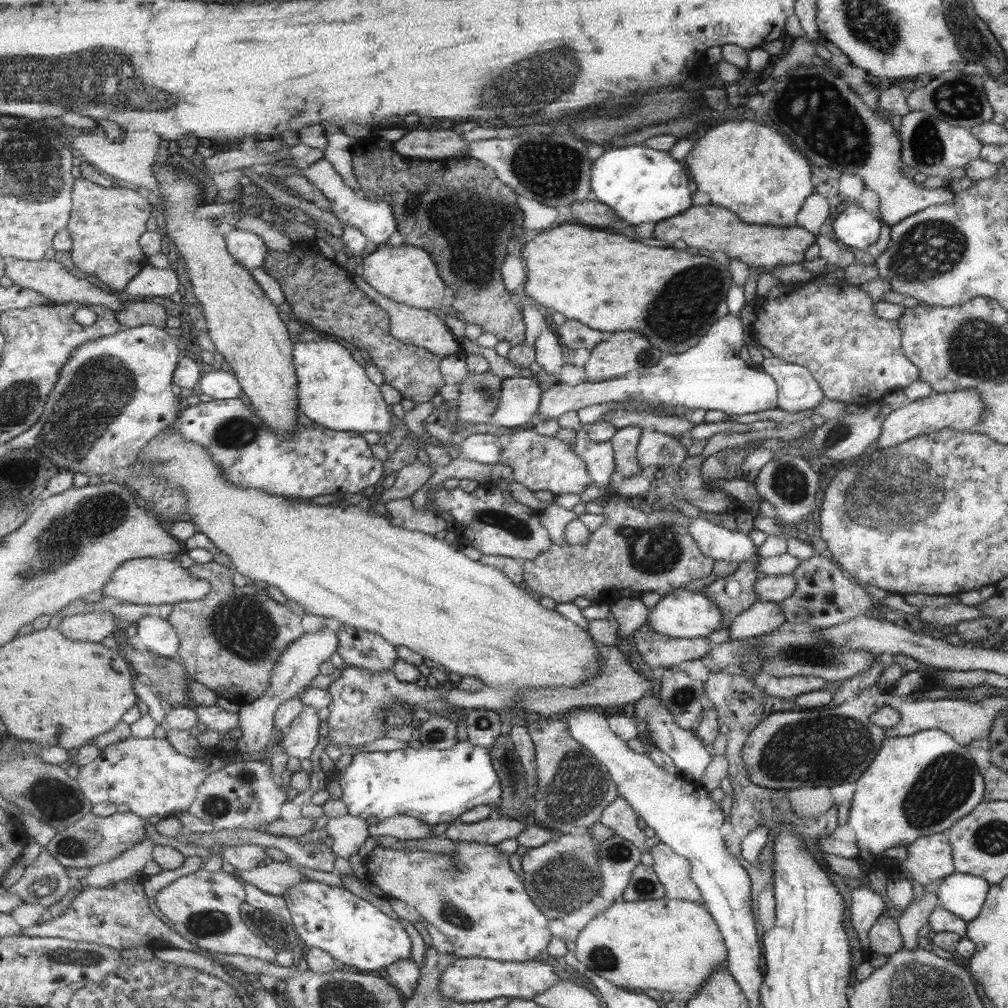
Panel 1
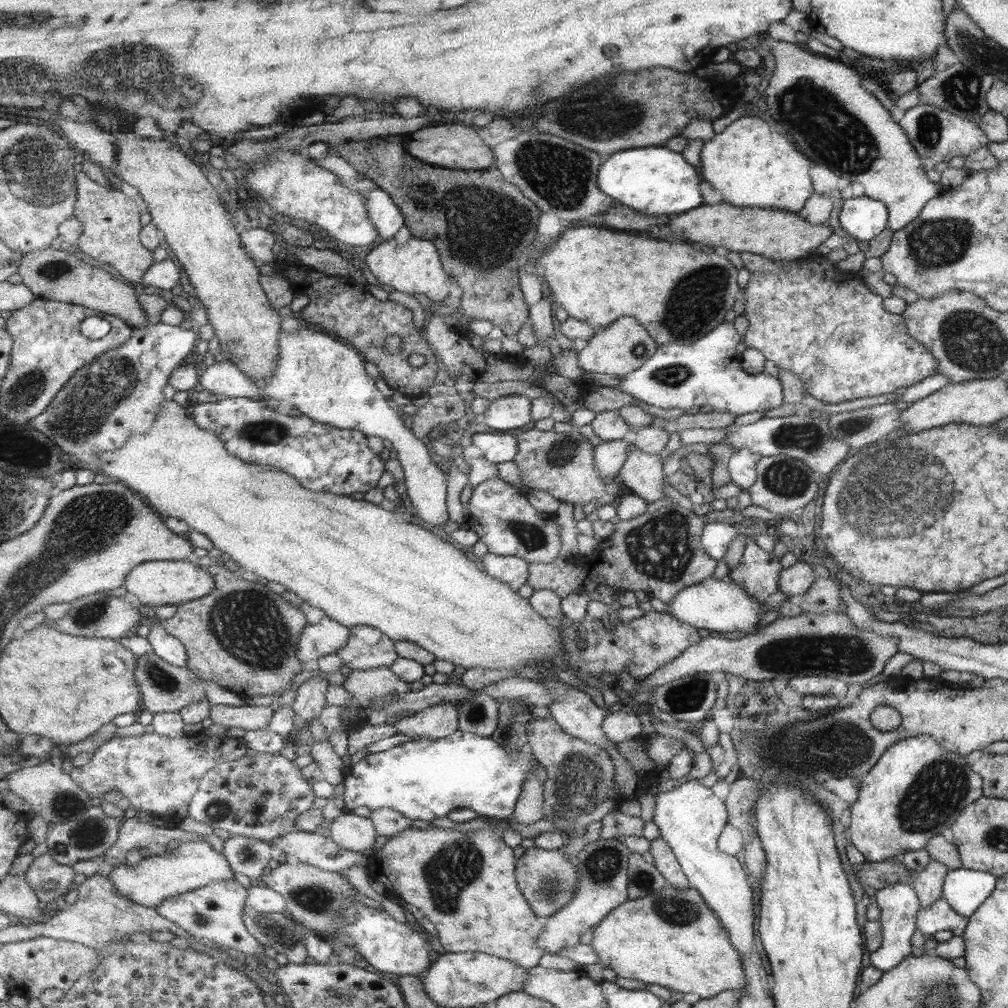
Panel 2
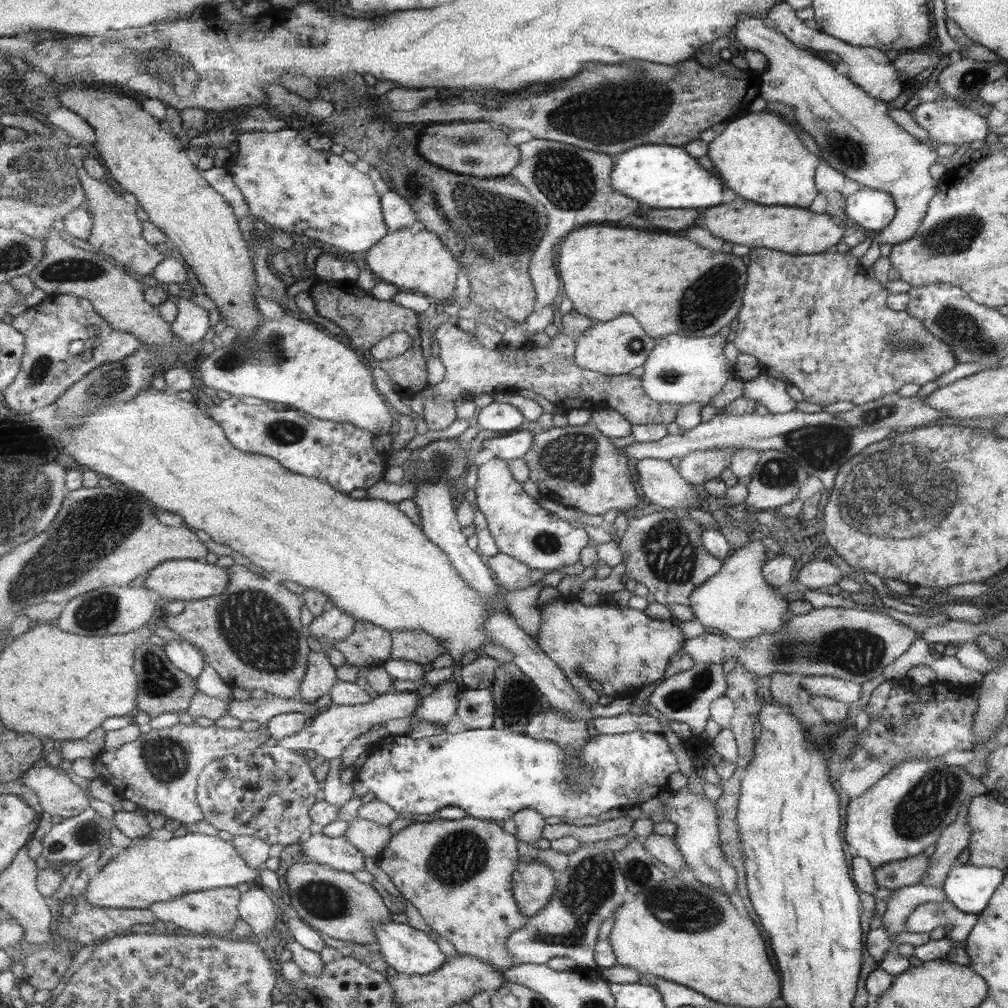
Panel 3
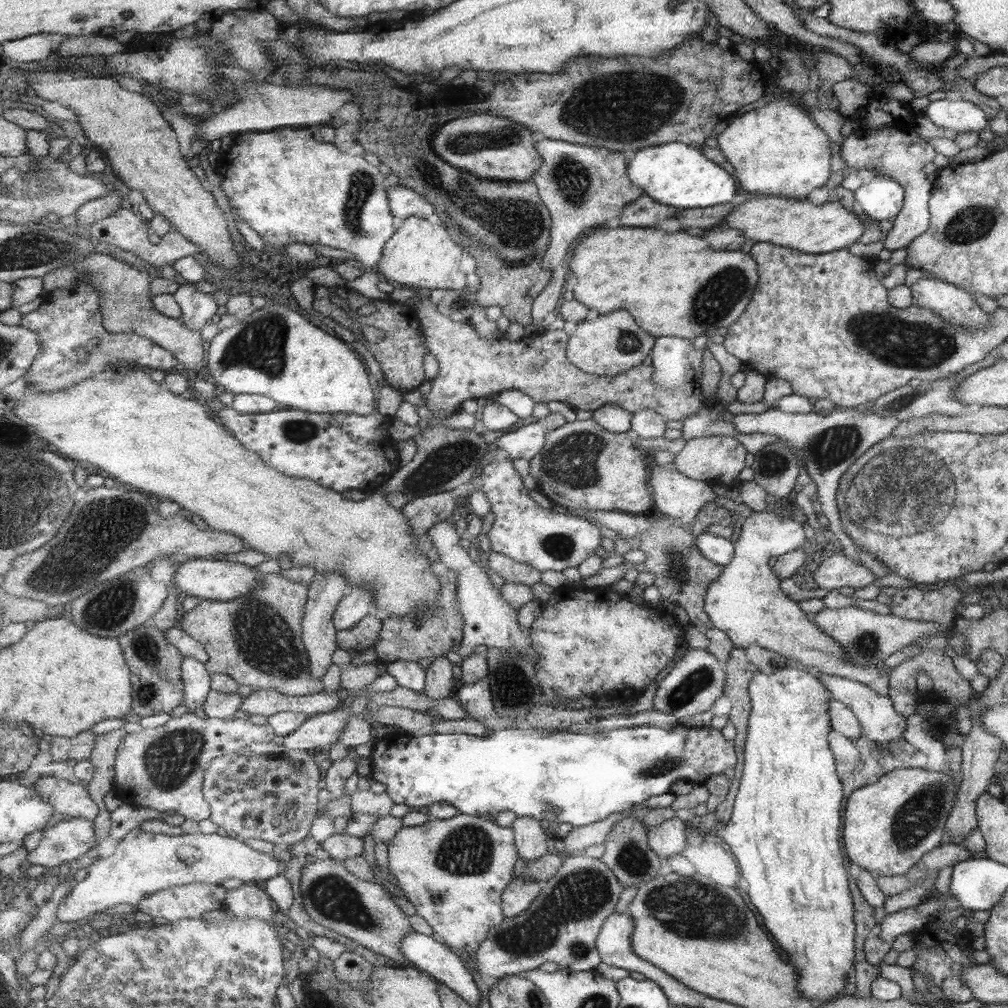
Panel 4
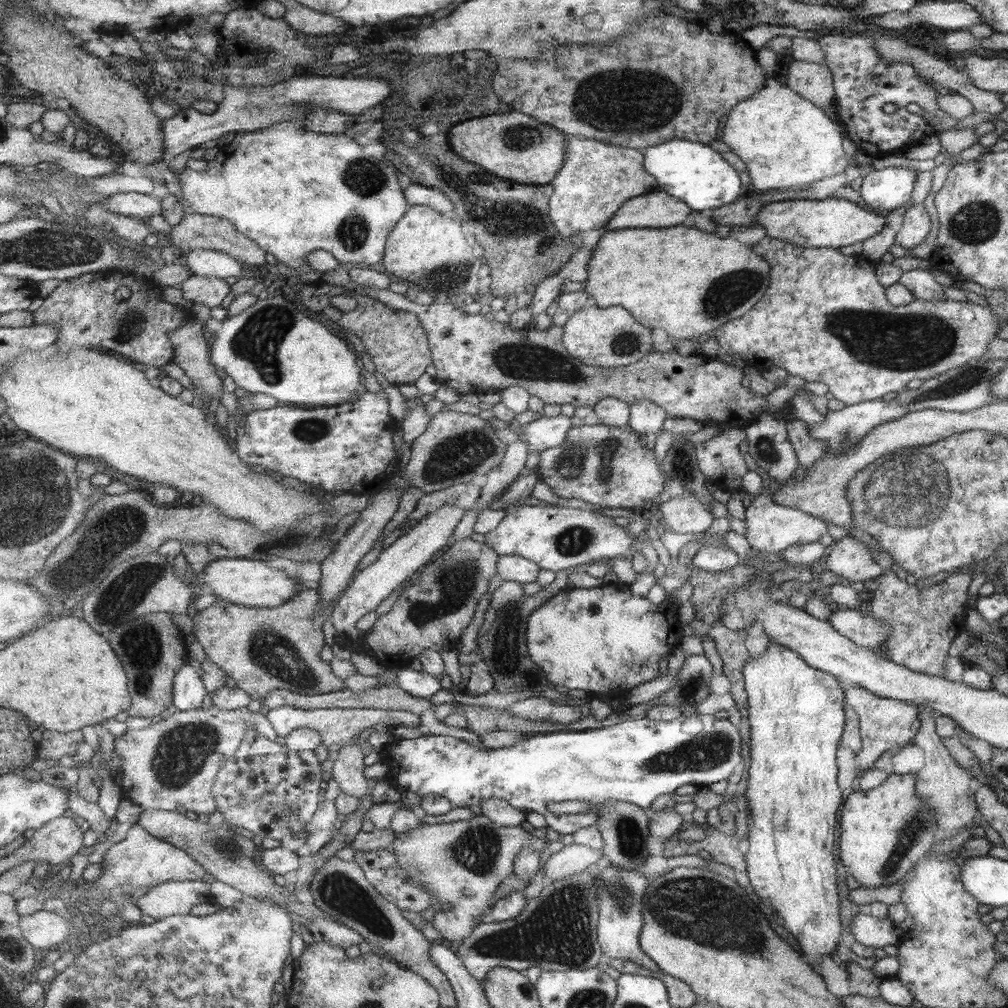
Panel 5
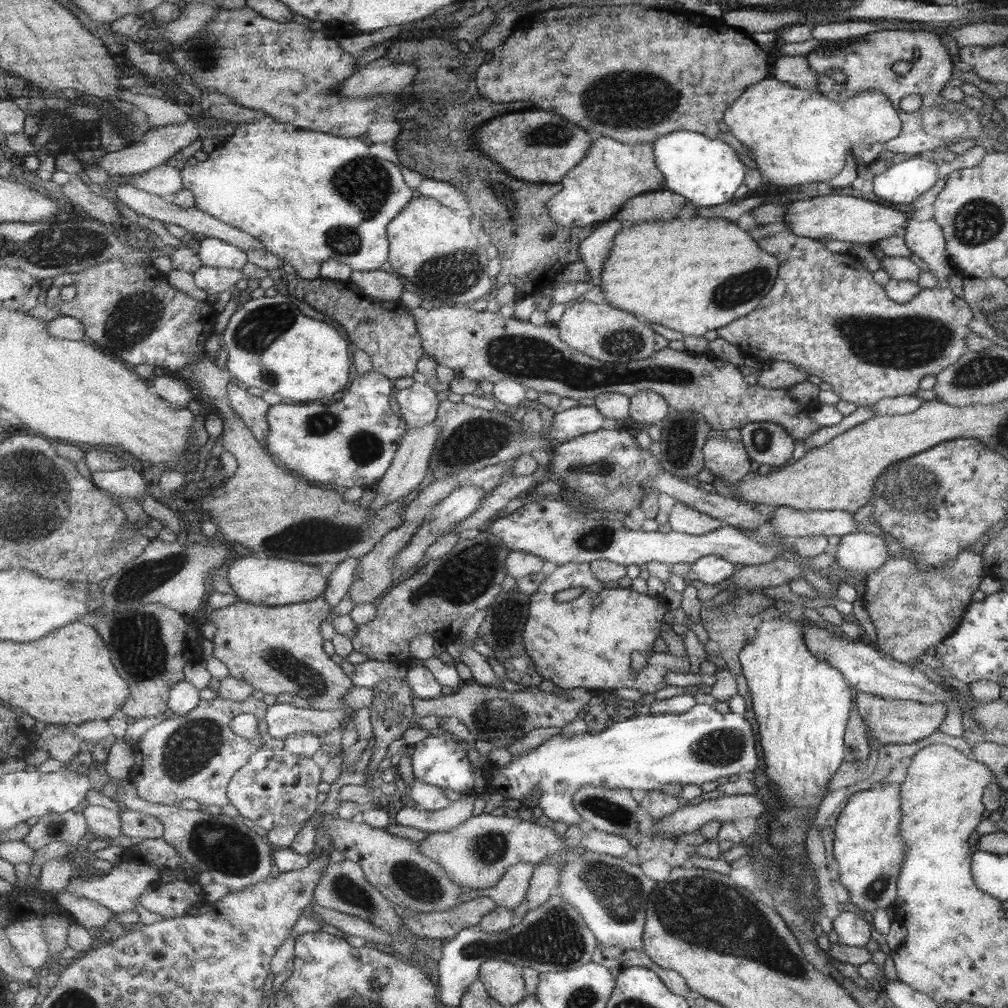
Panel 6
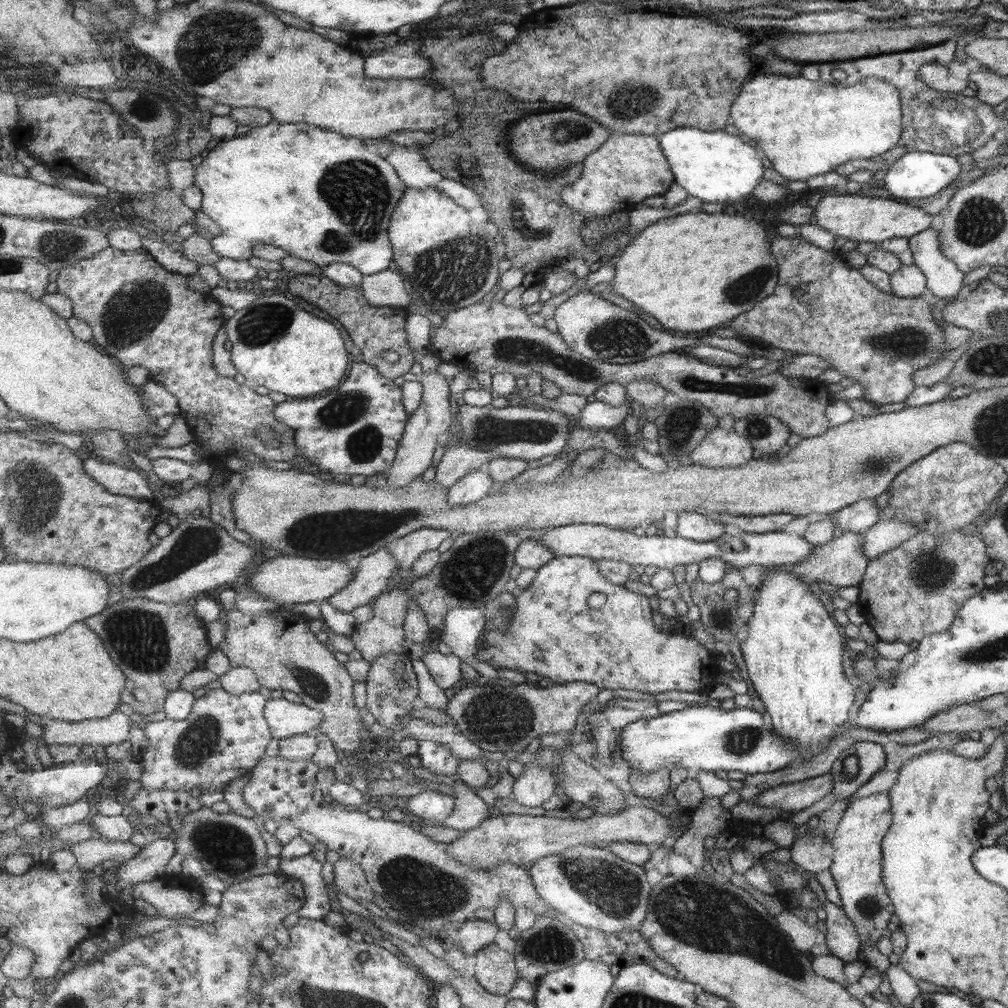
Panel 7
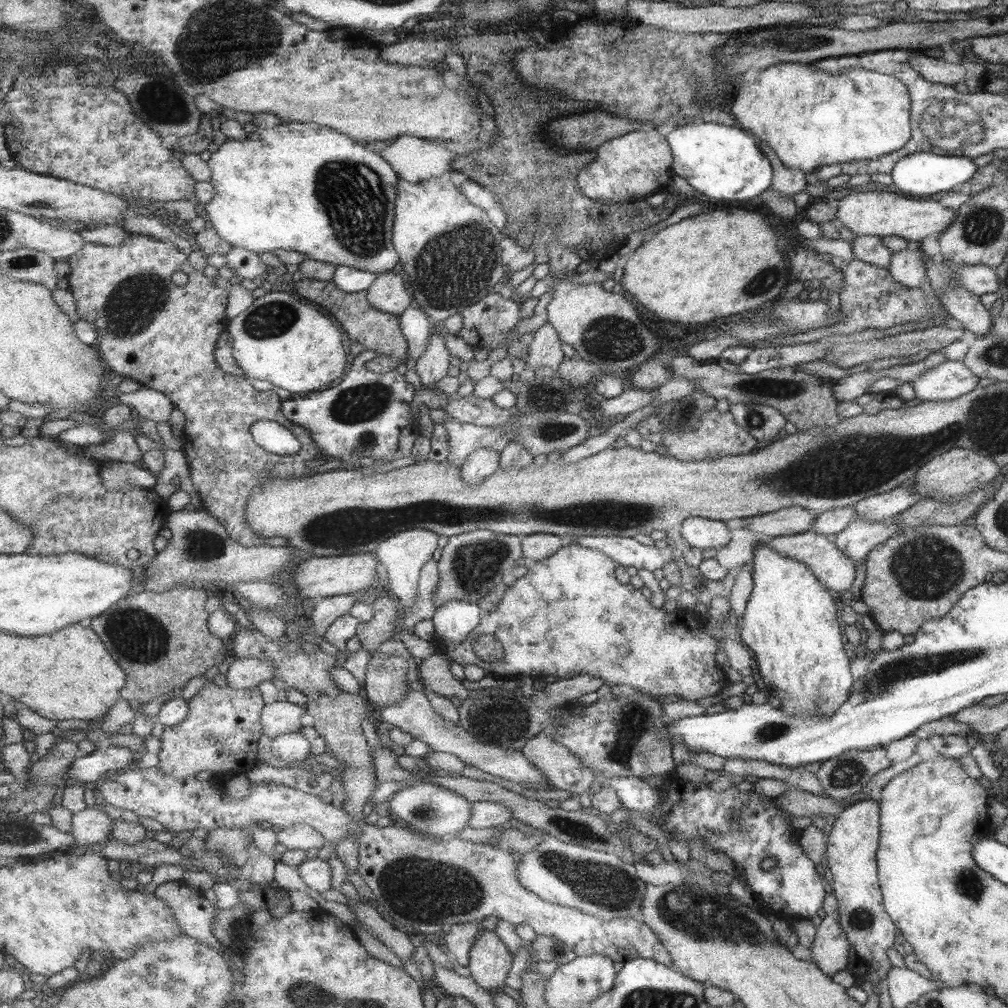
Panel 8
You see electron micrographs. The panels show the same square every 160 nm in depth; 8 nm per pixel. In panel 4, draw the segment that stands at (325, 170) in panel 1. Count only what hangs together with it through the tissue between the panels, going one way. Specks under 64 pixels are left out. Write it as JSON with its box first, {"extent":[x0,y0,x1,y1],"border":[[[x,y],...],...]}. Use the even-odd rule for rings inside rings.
{"extent":[389,184,441,224],"border":[[[397,184],[389,189],[390,207],[399,223],[415,215],[426,218],[429,222],[441,224],[439,215],[435,214],[435,210],[433,210],[434,206],[428,202],[425,196],[419,196],[411,188],[403,188],[403,186],[397,186]]]}

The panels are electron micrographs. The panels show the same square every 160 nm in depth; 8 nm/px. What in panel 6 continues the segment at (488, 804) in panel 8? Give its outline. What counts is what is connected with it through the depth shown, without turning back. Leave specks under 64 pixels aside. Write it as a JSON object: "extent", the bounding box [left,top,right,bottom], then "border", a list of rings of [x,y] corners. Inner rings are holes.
{"extent":[394,792,479,833],"border":[[[475,792],[463,794],[459,800],[453,801],[443,810],[430,811],[419,807],[402,808],[394,818],[395,822],[403,826],[418,828],[423,832],[436,833],[448,831],[462,825],[473,817],[473,802],[479,795]]]}

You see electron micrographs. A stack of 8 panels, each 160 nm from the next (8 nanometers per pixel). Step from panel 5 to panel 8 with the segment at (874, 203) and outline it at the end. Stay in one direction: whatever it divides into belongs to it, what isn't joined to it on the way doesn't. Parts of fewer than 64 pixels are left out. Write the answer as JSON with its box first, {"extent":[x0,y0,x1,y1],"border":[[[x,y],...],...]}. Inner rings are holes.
{"extent":[888,153,977,196],"border":[[[914,153],[903,156],[893,166],[888,177],[892,185],[903,196],[929,196],[937,192],[945,192],[968,181],[975,174],[977,167],[969,158],[957,155],[937,155],[930,153]]]}

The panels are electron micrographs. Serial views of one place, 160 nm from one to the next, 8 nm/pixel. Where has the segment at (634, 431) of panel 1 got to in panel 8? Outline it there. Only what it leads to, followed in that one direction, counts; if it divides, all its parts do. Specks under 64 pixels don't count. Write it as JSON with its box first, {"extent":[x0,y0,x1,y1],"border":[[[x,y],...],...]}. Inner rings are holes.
{"extent":[680,517,729,552],"border":[[[689,517],[680,522],[680,536],[689,546],[698,549],[714,548],[719,552],[729,542],[726,523],[703,517]]]}

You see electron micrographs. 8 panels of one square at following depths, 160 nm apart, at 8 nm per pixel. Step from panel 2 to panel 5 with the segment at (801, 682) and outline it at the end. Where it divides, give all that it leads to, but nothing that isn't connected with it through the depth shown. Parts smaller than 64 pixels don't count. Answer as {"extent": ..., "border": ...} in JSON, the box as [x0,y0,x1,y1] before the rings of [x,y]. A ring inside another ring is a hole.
{"extent":[844,684,919,776],"border":[[[846,684],[844,686],[847,705],[858,719],[861,746],[856,758],[854,774],[859,776],[866,769],[873,768],[874,760],[886,750],[897,750],[910,744],[913,735],[919,729],[919,708],[913,704],[888,698],[879,698],[864,688]]]}

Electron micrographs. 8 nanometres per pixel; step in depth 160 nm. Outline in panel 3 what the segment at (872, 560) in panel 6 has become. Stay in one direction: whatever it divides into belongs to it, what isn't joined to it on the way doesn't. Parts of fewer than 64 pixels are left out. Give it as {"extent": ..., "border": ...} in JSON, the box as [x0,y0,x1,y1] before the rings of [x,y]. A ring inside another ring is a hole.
{"extent":[795,560,843,590],"border":[[[821,560],[807,561],[795,573],[797,578],[797,587],[803,587],[806,590],[818,590],[821,587],[836,590],[837,584],[843,579],[841,572],[830,564]]]}

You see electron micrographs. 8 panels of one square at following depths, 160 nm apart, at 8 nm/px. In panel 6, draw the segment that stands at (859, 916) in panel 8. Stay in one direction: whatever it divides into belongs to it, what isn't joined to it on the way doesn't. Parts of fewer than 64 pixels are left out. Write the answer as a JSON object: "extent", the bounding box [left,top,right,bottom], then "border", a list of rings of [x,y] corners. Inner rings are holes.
{"extent":[832,782,908,912],"border":[[[876,782],[867,790],[853,793],[842,804],[839,816],[834,823],[834,839],[832,853],[839,870],[837,882],[841,883],[849,893],[849,902],[860,908],[873,912],[875,908],[887,909],[897,896],[897,882],[902,869],[903,858],[906,857],[908,846],[899,836],[902,822],[901,786],[898,782]]]}

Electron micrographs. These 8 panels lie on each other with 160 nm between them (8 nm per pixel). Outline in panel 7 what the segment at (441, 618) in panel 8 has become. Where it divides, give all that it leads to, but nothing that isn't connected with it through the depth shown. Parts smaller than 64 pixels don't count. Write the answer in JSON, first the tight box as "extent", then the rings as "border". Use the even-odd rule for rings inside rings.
{"extent":[441,608,504,682],"border":[[[457,608],[445,618],[441,631],[441,640],[451,650],[452,654],[461,659],[462,663],[472,666],[479,675],[485,678],[504,682],[499,678],[499,672],[492,664],[477,660],[478,643],[486,631],[486,616],[483,609]]]}

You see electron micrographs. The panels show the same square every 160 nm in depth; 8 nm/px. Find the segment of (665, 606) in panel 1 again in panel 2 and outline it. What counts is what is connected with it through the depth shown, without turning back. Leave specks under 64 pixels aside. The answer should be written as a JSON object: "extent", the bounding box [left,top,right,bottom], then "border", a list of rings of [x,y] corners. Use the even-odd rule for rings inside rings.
{"extent":[666,572,763,634],"border":[[[729,572],[719,580],[711,576],[697,585],[683,589],[673,601],[666,605],[671,617],[695,629],[709,630],[712,634],[719,632],[753,634],[759,630],[756,628],[759,628],[758,621],[763,616],[763,603],[751,599],[751,596],[743,591],[743,587],[737,587],[729,579]]]}

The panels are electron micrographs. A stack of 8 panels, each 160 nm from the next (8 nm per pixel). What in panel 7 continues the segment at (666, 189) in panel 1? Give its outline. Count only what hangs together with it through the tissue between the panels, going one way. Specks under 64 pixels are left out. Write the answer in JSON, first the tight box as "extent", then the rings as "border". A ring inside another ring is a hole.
{"extent":[657,127,763,204],"border":[[[680,127],[659,134],[657,138],[673,172],[673,184],[681,186],[689,196],[695,196],[705,204],[744,200],[743,196],[751,192],[761,176],[763,168],[755,148],[725,132],[705,132],[697,127]]]}

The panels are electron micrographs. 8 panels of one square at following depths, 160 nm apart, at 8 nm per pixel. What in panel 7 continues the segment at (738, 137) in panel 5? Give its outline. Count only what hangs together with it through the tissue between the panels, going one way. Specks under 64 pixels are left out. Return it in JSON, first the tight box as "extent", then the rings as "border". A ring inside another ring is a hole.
{"extent":[729,75,902,181],"border":[[[756,75],[743,85],[743,94],[731,106],[730,118],[729,128],[755,140],[767,166],[781,178],[806,181],[835,171],[845,162],[875,158],[893,149],[901,140],[902,100],[896,87],[873,76],[862,78],[855,86],[843,87],[839,83],[811,81],[801,75]]]}

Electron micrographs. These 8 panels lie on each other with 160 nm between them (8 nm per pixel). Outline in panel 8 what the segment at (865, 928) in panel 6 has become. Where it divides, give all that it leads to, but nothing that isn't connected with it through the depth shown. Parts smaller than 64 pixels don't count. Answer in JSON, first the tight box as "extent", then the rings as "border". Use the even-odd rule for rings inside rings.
{"extent":[810,892,850,976],"border":[[[829,892],[823,901],[823,910],[825,916],[816,929],[810,951],[812,962],[822,973],[833,976],[848,966],[850,944],[839,924],[837,901],[832,892]]]}

